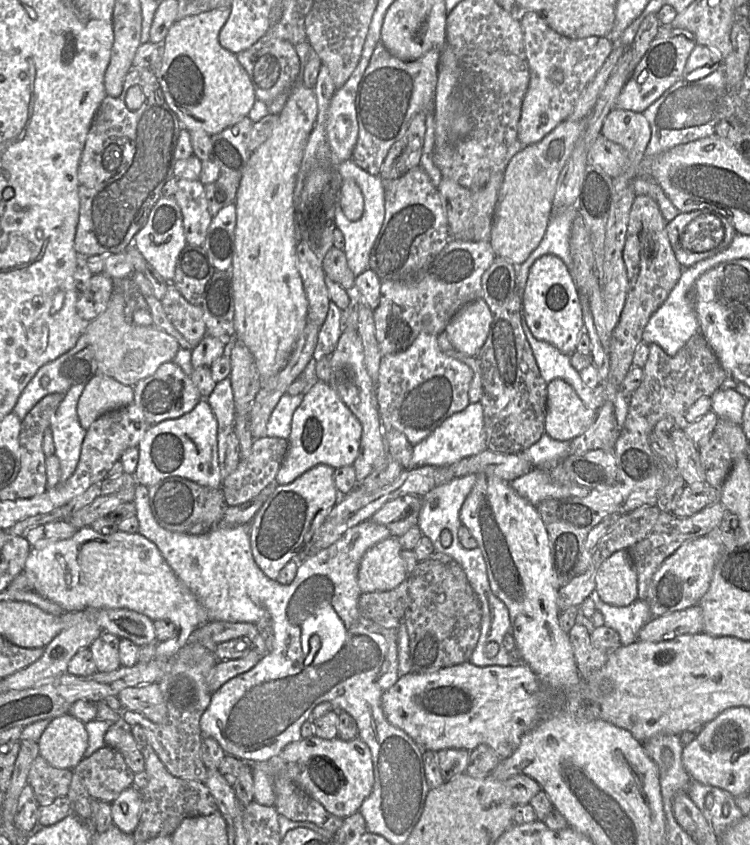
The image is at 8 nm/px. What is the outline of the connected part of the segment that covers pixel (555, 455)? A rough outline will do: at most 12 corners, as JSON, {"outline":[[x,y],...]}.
{"outline":[[545,432],[523,451],[534,467],[557,466],[570,441]]}

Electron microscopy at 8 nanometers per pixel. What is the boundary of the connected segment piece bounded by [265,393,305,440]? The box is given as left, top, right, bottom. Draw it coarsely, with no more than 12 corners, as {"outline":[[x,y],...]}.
{"outline":[[285,393],[268,420],[265,436],[289,439],[303,393]]}

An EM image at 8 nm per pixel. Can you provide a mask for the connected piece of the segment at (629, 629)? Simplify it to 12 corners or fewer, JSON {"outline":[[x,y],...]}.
{"outline":[[590,596],[605,626],[621,645],[638,641],[653,617],[646,601],[617,607]]}

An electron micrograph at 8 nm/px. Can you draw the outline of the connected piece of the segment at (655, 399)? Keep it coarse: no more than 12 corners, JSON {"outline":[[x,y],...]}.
{"outline":[[701,332],[675,356],[649,344],[614,447],[615,480],[538,504],[560,587],[590,531],[656,505],[649,435],[684,424],[728,372]]}

